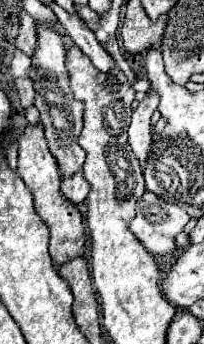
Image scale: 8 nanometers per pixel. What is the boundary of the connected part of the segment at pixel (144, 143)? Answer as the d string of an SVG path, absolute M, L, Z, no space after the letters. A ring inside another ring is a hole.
M149 89L145 93L145 99L137 105L137 109L131 115L131 125L127 129L129 133L129 145L133 147L133 153L137 155L139 161L147 159L149 147L151 147L151 115L155 113L159 103L159 95Z

